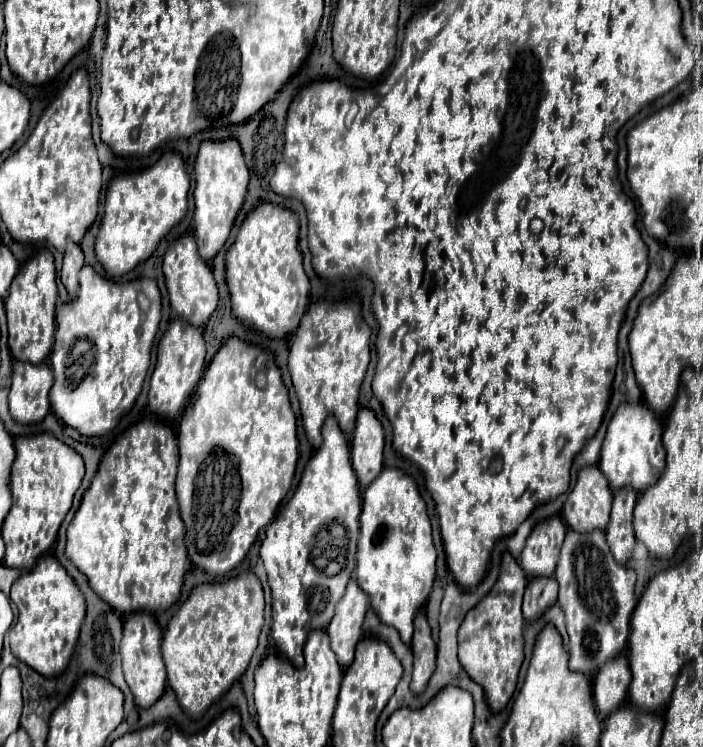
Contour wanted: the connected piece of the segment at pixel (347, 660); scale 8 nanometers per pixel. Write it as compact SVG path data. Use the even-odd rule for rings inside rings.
M355 577L349 581L345 595L337 603L335 617L331 619L327 633L331 637L331 649L343 667L349 667L355 655L355 647L361 639L361 625L367 613L367 595L355 585Z

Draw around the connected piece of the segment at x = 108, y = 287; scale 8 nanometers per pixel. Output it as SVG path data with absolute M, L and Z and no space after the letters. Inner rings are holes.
M89 265L83 267L79 279L79 299L75 303L59 303L57 307L55 345L49 355L55 383L49 399L53 413L69 427L87 437L103 437L131 411L141 393L151 363L151 347L159 329L161 293L153 279L115 285L97 275ZM79 339L93 345L95 361L77 381L77 373L71 369L73 363L67 365L67 355Z

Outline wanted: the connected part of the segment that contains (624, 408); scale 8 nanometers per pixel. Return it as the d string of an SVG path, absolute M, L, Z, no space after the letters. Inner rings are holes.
M645 403L621 405L609 423L599 459L599 469L605 473L611 489L631 487L637 493L641 493L643 489L657 483L659 473L663 473L663 467L665 467L663 425L657 419L657 415L651 413L651 409Z

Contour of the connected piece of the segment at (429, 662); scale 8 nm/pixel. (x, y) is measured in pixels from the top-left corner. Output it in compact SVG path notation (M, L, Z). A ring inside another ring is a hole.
M419 613L415 617L415 633L413 633L413 643L411 643L415 663L413 663L413 679L411 679L411 691L415 695L423 693L433 671L435 671L435 657L437 657L437 647L431 637L429 623L425 619L425 613Z

